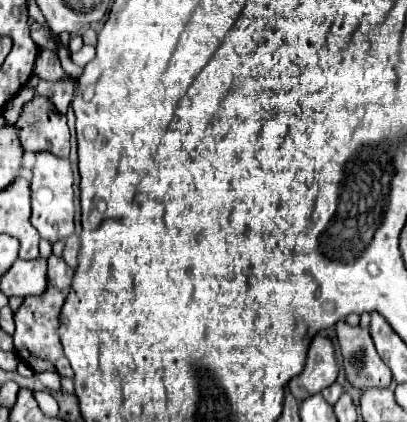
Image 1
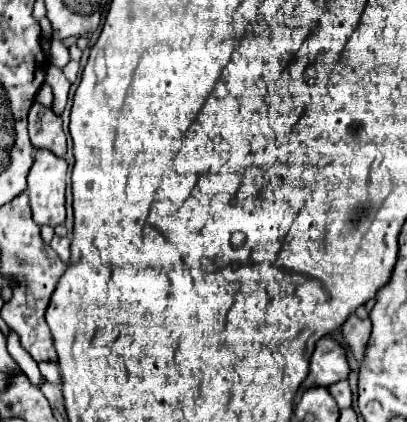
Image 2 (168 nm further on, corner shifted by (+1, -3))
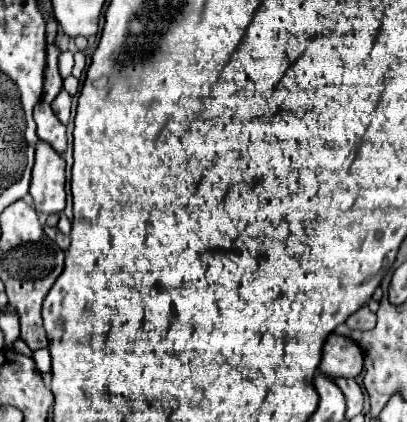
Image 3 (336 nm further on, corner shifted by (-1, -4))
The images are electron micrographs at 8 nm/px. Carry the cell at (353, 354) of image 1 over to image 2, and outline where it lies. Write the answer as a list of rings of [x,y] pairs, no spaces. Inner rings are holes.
[[[352,313],[346,323],[342,325],[342,333],[344,333],[344,339],[346,343],[350,345],[354,357],[358,361],[362,361],[364,357],[364,347],[368,343],[368,337],[370,337],[370,319],[360,319],[356,313]]]

